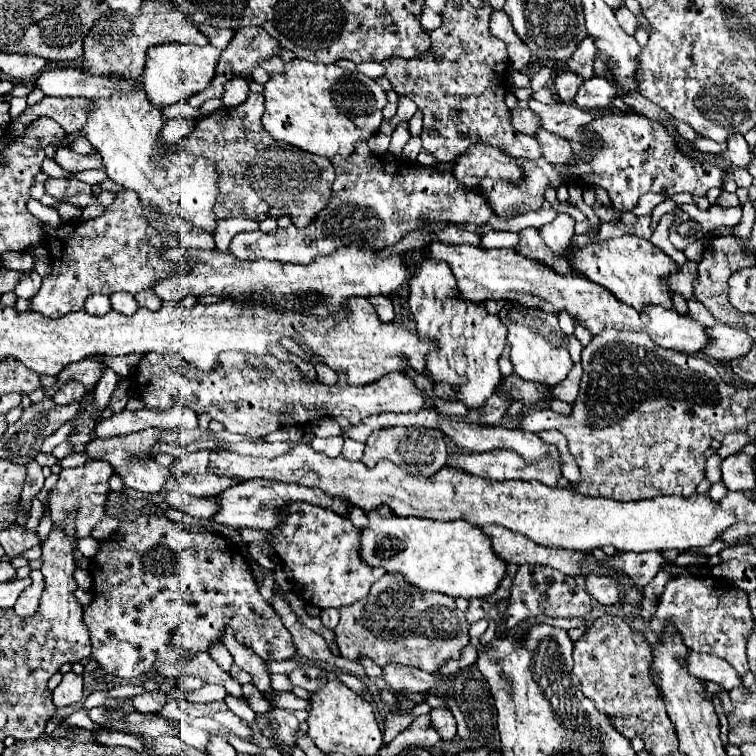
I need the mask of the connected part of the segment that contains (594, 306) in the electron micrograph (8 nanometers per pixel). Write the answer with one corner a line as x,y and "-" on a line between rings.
436,241
428,247
428,255
450,265
462,297
470,301
514,301
556,315
570,313
592,335
596,335
602,327
644,331
656,345
682,353
696,353
710,343
704,327
692,321
688,315
680,315
674,309
664,309
660,305
648,305
642,309
628,307
626,303
620,303
616,297
612,297
610,291
598,287
590,279
580,275
558,275
548,265
532,261
512,249
480,249
468,245
452,247

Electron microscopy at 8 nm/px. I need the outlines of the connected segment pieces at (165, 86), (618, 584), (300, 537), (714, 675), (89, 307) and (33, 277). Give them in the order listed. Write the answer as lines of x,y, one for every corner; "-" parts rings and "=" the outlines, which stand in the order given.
164,43
164,45
150,47
146,51
146,65
142,73
144,91
148,99
158,107
186,101
190,95
196,95
210,85
218,59
220,59
220,51
212,45
198,47
198,45
184,45
184,43
=
588,573
586,590
600,605
616,605
622,599
622,581
614,575
=
303,503
296,510
293,505
286,510
280,525
272,531
272,547
276,557
292,569
296,593
320,609
338,609
364,599
384,571
360,559
360,529
326,507
=
690,651
686,657
688,657
688,671
694,677
700,677
704,681
714,681
726,691
742,687
742,677
736,675
736,669
728,661
716,655
704,655
696,651
=
92,295
92,297
88,297
84,309
86,309
88,313
94,313
94,315
104,315
104,313
112,311
110,301
108,301
108,297
104,297
104,295
=
32,271
30,275
26,275
20,283
18,283
18,287
14,289
14,293
18,295
18,297
24,297
24,299
32,299
38,291
40,291
40,285
42,285
42,279

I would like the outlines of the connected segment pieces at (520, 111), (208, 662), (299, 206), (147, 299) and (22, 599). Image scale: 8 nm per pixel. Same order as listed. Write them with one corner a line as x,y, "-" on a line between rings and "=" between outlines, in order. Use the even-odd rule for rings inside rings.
522,105
510,113
512,113
512,125
518,131
522,131
526,135
536,135
536,131
540,129
540,117
536,113
532,113
528,105
=
200,653
196,655
190,663
180,663
180,665
172,665
172,667
162,667
162,665
156,665
160,675
168,677
186,677
186,675
198,675
200,679
204,679
204,683
212,683
212,685
222,685
226,689
228,695
236,697
236,699
242,699
242,701
248,701
246,695
242,693
242,685
230,677
230,673
224,673
216,661
208,655
208,653
=
252,93
238,107
222,107
210,117
198,119
194,131
190,131
182,139
182,149
192,155
200,155
200,157
208,157
210,161
216,161
220,173
220,195
214,213
218,215
218,219
250,217
262,221
266,217
278,219
282,215
288,215
296,227
306,227
330,201
334,167
326,157
306,153
302,149
296,149
284,141
276,141
274,137
270,137
260,123
262,113
264,113
264,97
=
144,289
144,291
136,293
134,299
138,301
140,307
146,307
146,309
150,309
150,311
156,311
156,309
162,307
162,299
154,293
154,289
=
32,571
30,579
32,579
32,585
20,593
20,597
18,597
16,605
14,605
14,611
20,617
28,617
28,615
36,613
36,607
38,607
38,601
40,601
40,593
44,589
44,579
42,579
40,571

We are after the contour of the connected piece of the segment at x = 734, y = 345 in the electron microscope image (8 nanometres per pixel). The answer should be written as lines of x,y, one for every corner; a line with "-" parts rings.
716,323
708,327
708,335
712,335
712,347
704,351
706,357
714,361
732,361
736,357
742,357
750,351
752,339
746,331
734,329
730,325

